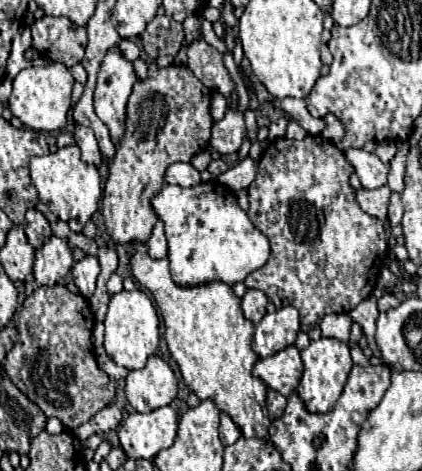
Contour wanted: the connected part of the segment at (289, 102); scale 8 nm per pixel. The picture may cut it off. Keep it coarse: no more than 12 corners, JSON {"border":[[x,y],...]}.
{"border":[[275,99],[273,105],[309,133],[323,131],[323,119],[309,115],[305,99]]}

